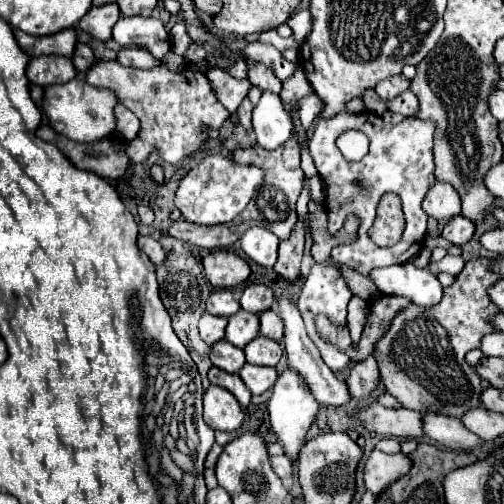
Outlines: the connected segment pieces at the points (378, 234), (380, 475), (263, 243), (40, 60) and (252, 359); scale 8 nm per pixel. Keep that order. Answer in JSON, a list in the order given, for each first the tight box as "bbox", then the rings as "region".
[{"bbox":[370,193,404,247],"region":[[[386,193],[376,213],[376,221],[370,229],[370,237],[374,243],[382,247],[396,245],[404,233],[404,213],[400,205],[400,197],[396,193]]]},{"bbox":[364,449,412,495],"region":[[[374,449],[364,467],[366,489],[372,491],[374,495],[380,495],[388,485],[392,485],[394,481],[404,477],[408,473],[410,465],[412,465],[412,461],[404,453],[388,455],[388,453]]]},{"bbox":[240,227,280,267],"region":[[[250,227],[240,237],[240,243],[242,243],[242,251],[250,259],[254,259],[256,263],[260,263],[264,267],[274,267],[278,243],[280,243],[280,239],[274,237],[274,233],[270,233],[264,227]]]},{"bbox":[28,57,76,87],"region":[[[34,57],[28,65],[28,79],[40,87],[62,85],[76,77],[70,57]]]},{"bbox":[244,335,282,367],"region":[[[258,335],[256,339],[252,339],[252,341],[244,347],[244,353],[246,353],[246,361],[248,361],[248,363],[276,367],[276,363],[278,363],[280,357],[282,357],[282,347],[280,347],[278,341],[270,341],[270,339]]]}]

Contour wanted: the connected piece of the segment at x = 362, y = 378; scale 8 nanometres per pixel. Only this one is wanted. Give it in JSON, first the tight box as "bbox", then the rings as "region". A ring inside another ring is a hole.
{"bbox":[348,357,380,399],"region":[[[366,357],[366,361],[356,363],[350,371],[348,371],[348,387],[354,399],[366,399],[372,395],[372,391],[378,387],[380,383],[380,371],[376,365],[374,357]]]}

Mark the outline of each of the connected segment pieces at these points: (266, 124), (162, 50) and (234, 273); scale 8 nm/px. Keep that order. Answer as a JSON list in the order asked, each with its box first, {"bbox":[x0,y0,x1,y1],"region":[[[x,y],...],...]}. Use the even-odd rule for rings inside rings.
[{"bbox":[254,93,292,149],"region":[[[262,93],[260,103],[254,107],[254,133],[256,143],[266,149],[276,149],[292,133],[292,121],[284,111],[282,99],[274,93]]]},{"bbox":[112,17,170,59],"region":[[[122,17],[112,29],[112,39],[122,47],[144,45],[158,59],[170,51],[170,33],[156,17]]]},{"bbox":[202,251,250,289],"region":[[[212,251],[202,265],[208,281],[218,289],[232,289],[250,277],[248,263],[232,251]]]}]

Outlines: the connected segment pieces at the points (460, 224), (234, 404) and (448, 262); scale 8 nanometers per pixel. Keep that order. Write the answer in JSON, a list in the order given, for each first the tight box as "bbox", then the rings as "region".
[{"bbox":[442,215,474,245],"region":[[[464,215],[452,217],[442,229],[442,237],[454,245],[466,245],[472,239],[472,235],[474,235],[474,223]]]},{"bbox":[204,385,244,433],"region":[[[212,385],[204,393],[204,421],[214,431],[232,433],[244,423],[244,411],[230,391]]]},{"bbox":[432,255,464,275],"region":[[[446,255],[442,261],[438,261],[432,271],[446,271],[446,273],[452,273],[452,275],[458,275],[464,267],[464,259],[460,255]]]}]

